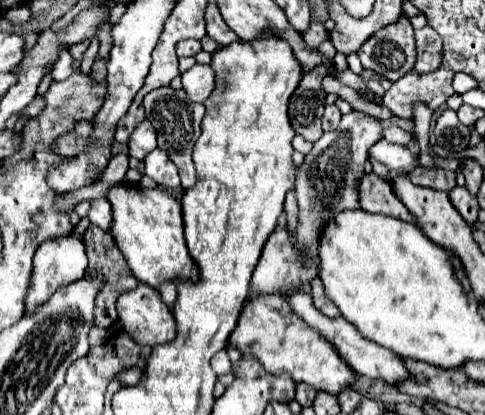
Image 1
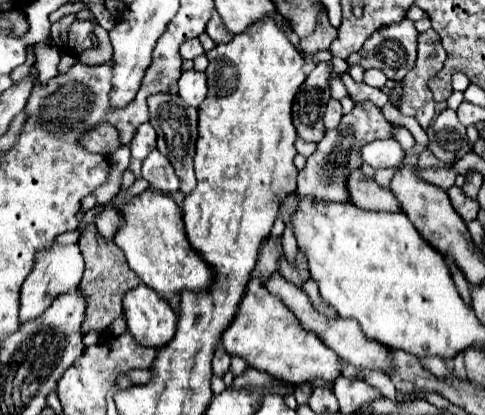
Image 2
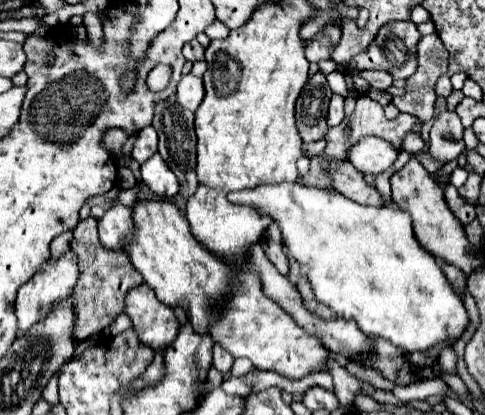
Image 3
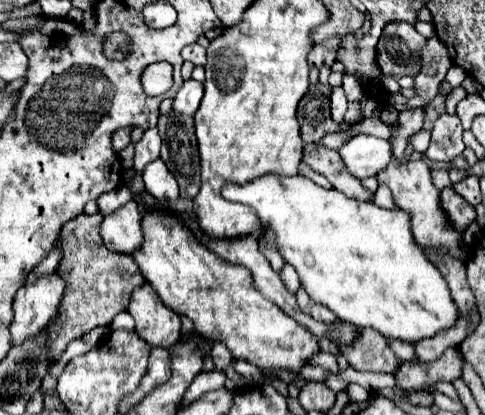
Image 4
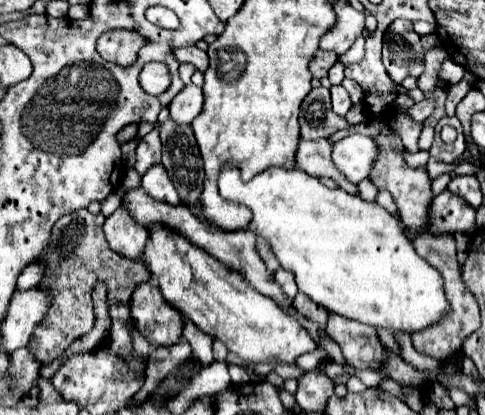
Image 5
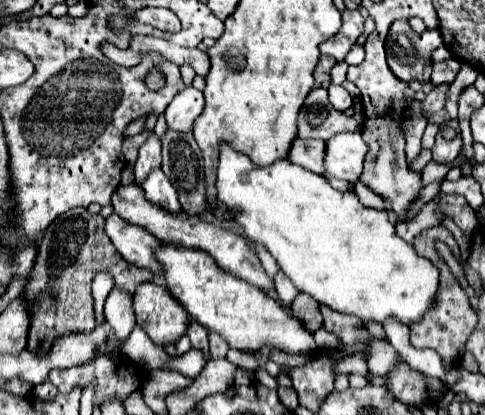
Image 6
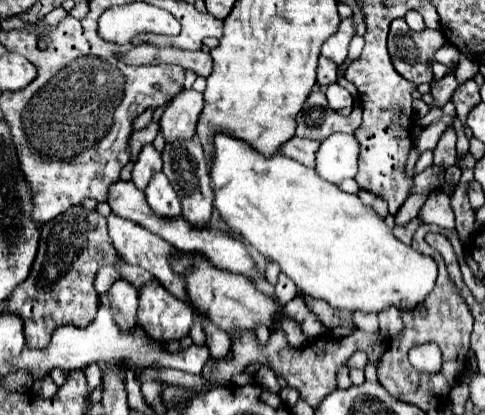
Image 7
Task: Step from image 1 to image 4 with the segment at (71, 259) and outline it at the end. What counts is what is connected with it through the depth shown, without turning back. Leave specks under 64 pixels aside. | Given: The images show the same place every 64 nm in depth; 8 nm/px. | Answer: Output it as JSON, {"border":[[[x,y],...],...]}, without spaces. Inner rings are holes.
{"border":[[[58,272],[40,276],[36,282],[18,290],[14,298],[14,324],[10,328],[12,344],[20,344],[40,328],[48,326],[60,308],[64,290],[66,282]]]}

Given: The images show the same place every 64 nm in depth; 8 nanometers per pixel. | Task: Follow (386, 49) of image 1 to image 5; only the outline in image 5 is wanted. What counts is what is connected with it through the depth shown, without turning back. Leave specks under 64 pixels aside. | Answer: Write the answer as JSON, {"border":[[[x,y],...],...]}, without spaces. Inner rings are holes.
{"border":[[[394,20],[382,44],[382,62],[386,66],[388,76],[400,84],[404,78],[418,78],[424,72],[424,52],[436,44],[436,34],[420,36],[414,32],[412,22]]]}

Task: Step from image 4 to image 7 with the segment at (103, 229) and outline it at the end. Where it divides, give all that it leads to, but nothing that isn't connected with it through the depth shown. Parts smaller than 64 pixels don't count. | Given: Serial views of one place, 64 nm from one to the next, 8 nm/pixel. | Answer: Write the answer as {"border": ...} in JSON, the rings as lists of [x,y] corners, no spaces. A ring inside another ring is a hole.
{"border":[[[114,214],[108,216],[108,232],[110,232],[112,240],[114,240],[114,248],[118,250],[118,254],[120,254],[128,264],[138,264],[138,266],[146,268],[148,272],[154,274],[154,278],[156,278],[168,292],[172,292],[176,298],[184,298],[184,300],[186,300],[186,296],[184,296],[184,278],[182,278],[182,276],[176,276],[176,274],[172,272],[172,268],[170,268],[170,256],[178,254],[176,248],[172,248],[172,246],[170,246],[166,240],[162,240],[160,236],[156,236],[156,234],[148,232],[146,228],[142,228],[140,224],[132,224],[130,220],[124,220],[124,218],[114,216]]]}

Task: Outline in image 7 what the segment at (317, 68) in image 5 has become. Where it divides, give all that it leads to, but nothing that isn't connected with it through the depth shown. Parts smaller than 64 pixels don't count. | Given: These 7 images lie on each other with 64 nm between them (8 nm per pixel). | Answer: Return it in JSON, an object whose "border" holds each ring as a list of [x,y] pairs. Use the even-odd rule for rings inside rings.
{"border":[[[320,56],[320,62],[318,62],[318,84],[320,86],[328,86],[328,84],[336,82],[336,70],[338,70],[338,66],[332,64],[332,60]]]}

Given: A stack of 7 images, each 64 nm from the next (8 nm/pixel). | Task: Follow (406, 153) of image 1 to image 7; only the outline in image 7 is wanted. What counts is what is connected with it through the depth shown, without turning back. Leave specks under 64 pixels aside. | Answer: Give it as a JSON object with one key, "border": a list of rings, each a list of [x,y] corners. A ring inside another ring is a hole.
{"border":[[[332,134],[328,140],[320,144],[320,152],[316,156],[316,172],[338,184],[346,178],[354,178],[358,172],[358,156],[360,142],[352,134]]]}

